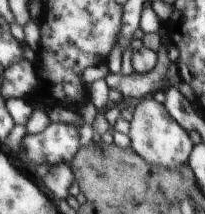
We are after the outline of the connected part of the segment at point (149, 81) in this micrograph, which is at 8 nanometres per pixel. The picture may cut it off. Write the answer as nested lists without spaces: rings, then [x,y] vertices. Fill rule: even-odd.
[[[167,36],[160,37],[160,48],[155,52],[157,61],[150,72],[138,74],[133,71],[128,75],[123,75],[121,72],[116,74],[109,72],[103,79],[108,89],[119,91],[123,100],[129,103],[136,102],[141,98],[151,97],[155,91],[165,91],[169,86],[166,85],[164,77],[170,64],[165,49],[167,44],[169,44]]]

